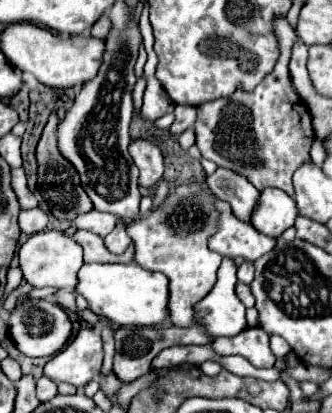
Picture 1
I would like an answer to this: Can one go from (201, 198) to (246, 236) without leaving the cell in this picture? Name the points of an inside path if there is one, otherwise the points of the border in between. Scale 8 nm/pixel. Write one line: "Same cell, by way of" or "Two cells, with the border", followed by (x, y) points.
Two cells, with the border (217, 199), (216, 208), (217, 211), (220, 211), (220, 219), (219, 221), (217, 221), (217, 233), (213, 233), (213, 236), (209, 237), (209, 241)

